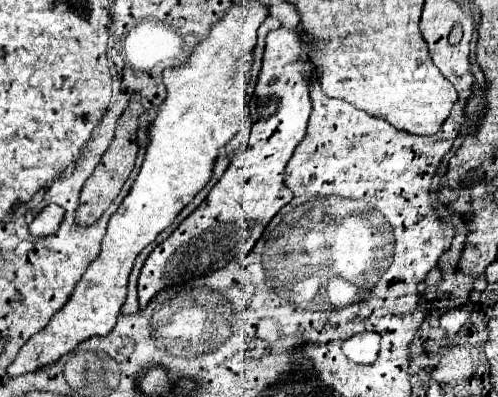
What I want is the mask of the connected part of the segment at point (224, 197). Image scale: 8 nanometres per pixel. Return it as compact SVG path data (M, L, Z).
M280 27L270 31L254 95L250 99L250 141L236 151L228 169L200 207L196 207L178 229L148 255L138 279L140 309L144 309L164 287L208 275L224 267L230 259L246 255L260 239L270 219L292 201L294 193L286 187L284 175L294 147L306 135L306 123L312 109L308 97L310 75L314 75L314 65L308 59L308 45L302 29L288 31Z

